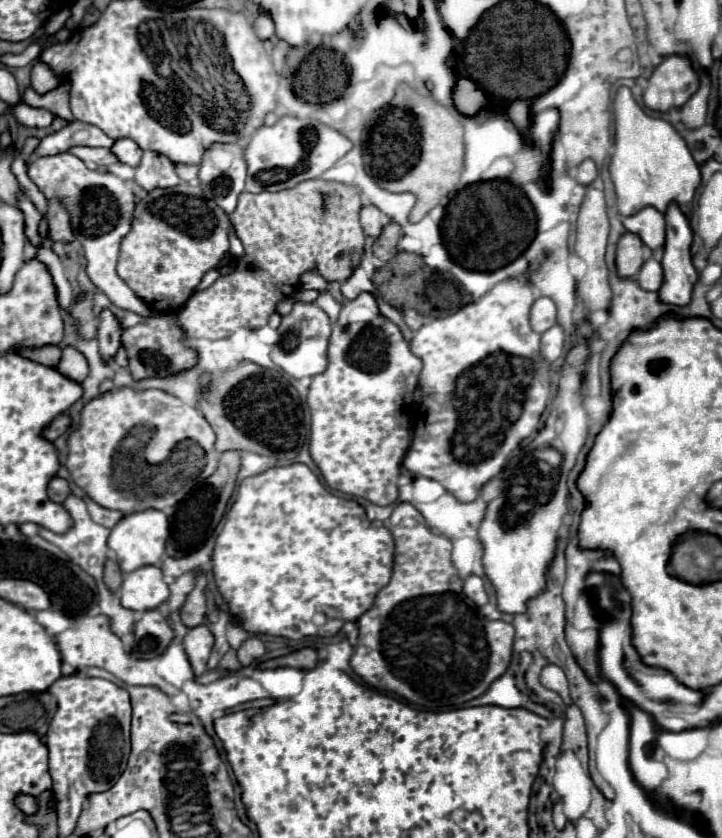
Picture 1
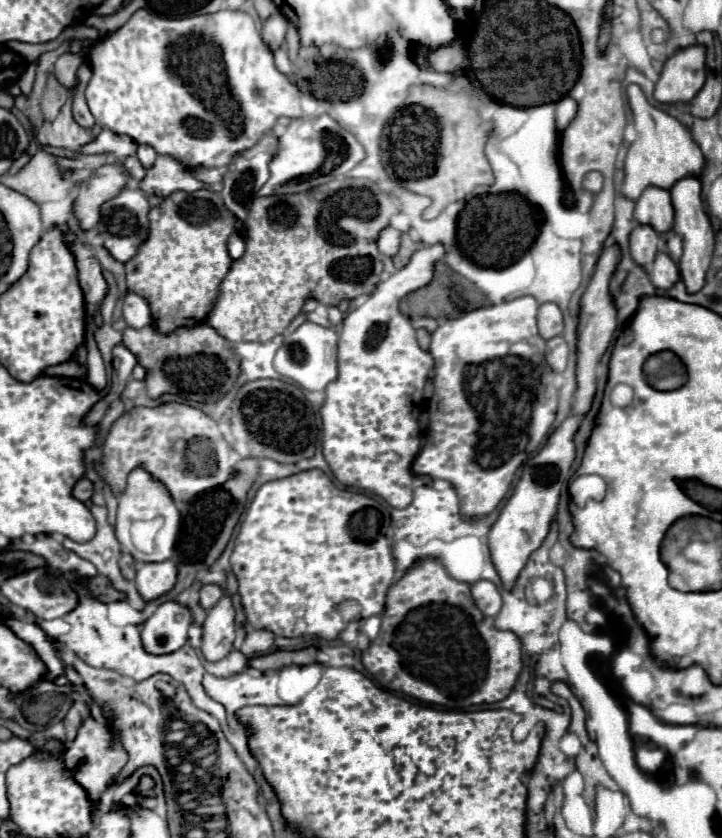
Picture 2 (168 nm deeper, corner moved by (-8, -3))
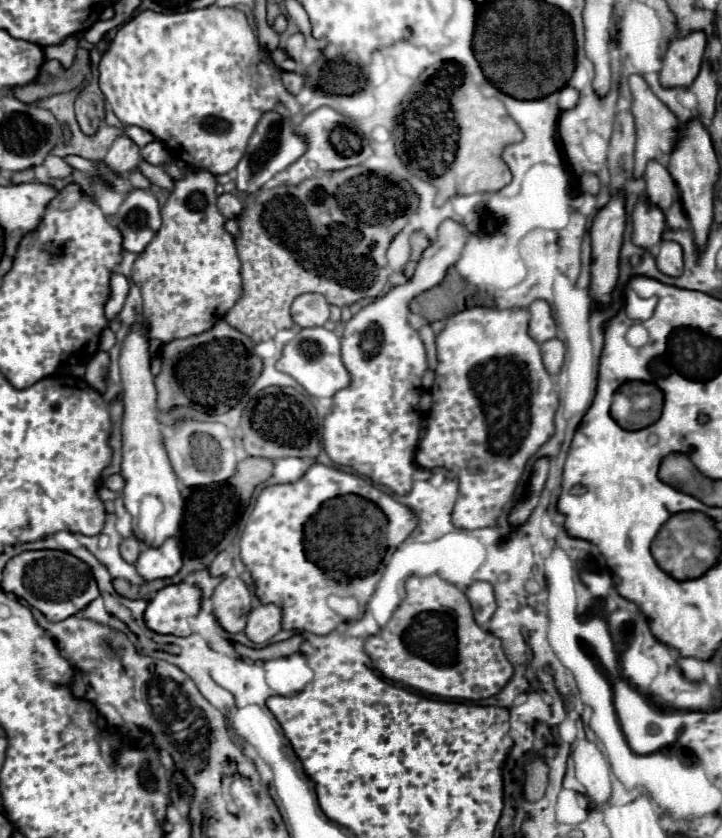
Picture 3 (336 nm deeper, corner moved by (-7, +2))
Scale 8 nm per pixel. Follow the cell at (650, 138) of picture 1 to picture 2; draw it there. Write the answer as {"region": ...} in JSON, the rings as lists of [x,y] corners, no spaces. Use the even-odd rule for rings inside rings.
{"region":[[[630,84],[626,94],[628,94],[632,114],[634,114],[638,138],[628,148],[626,166],[624,166],[626,178],[622,184],[622,194],[630,200],[636,200],[648,186],[670,188],[680,178],[686,178],[690,174],[698,176],[704,168],[704,154],[698,148],[698,144],[692,140],[690,130],[682,122],[678,122],[674,116],[654,108],[646,100],[646,96],[638,84]]]}

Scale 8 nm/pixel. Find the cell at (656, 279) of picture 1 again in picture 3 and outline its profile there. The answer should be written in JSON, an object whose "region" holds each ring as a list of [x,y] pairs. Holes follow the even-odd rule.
{"region":[[[663,241],[659,255],[655,257],[657,269],[669,277],[679,277],[683,273],[683,251],[681,245],[673,241]]]}

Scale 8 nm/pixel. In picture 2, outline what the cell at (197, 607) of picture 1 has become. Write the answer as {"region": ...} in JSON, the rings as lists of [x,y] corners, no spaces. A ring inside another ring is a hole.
{"region":[[[204,584],[200,588],[200,604],[204,608],[212,608],[220,600],[222,594],[224,594],[224,590],[218,584]]]}

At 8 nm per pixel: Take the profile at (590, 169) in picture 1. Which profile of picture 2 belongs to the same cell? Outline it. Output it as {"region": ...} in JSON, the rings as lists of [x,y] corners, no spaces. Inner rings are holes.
{"region":[[[588,172],[588,174],[584,176],[584,188],[586,188],[588,192],[592,192],[592,194],[600,192],[600,190],[602,190],[602,174],[600,174],[600,172]]]}

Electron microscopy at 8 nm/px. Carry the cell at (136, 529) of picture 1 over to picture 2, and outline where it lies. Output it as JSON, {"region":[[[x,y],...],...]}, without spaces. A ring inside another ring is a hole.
{"region":[[[142,466],[134,468],[130,474],[128,474],[128,480],[126,480],[126,490],[122,492],[120,496],[120,502],[118,502],[118,520],[116,520],[116,538],[120,540],[120,544],[124,544],[130,554],[138,560],[138,562],[162,562],[162,560],[168,560],[172,558],[172,552],[174,552],[174,542],[176,542],[176,534],[178,534],[178,526],[180,526],[180,512],[174,504],[174,498],[170,496],[170,492],[166,490],[166,486],[156,480],[148,470],[144,470]],[[156,516],[162,516],[164,518],[164,526],[158,530],[156,534],[156,546],[154,546],[154,552],[152,554],[144,554],[140,550],[136,550],[132,546],[132,540],[130,540],[130,524],[134,520],[146,520],[146,518],[156,518]]]}

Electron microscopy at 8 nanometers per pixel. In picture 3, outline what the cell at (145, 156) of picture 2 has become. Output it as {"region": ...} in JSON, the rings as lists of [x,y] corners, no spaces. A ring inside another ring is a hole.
{"region":[[[151,141],[149,145],[145,145],[145,147],[141,149],[141,157],[143,157],[145,161],[149,161],[151,165],[165,165],[165,163],[171,161],[171,155],[169,155],[169,151],[163,147],[161,141]]]}

